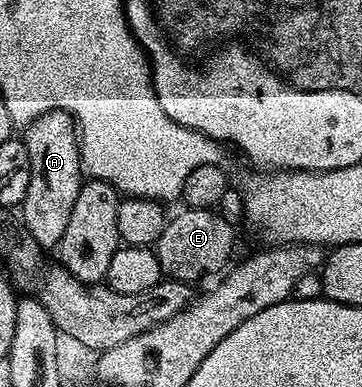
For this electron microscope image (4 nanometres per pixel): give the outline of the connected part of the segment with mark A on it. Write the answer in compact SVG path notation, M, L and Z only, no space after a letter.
M64 111L42 113L42 117L23 128L22 141L26 145L26 153L30 153L30 185L26 188L22 204L22 222L41 249L56 249L62 241L62 233L66 233L82 182L76 120Z

